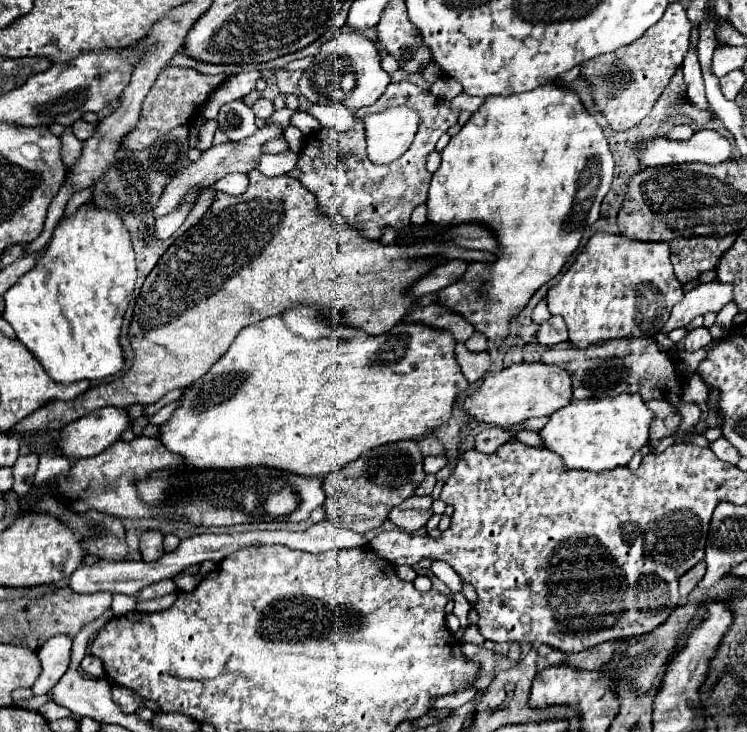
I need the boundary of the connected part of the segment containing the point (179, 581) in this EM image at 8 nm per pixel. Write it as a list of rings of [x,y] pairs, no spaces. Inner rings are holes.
[[[179,574],[179,576],[173,578],[173,580],[175,580],[175,584],[179,586],[181,592],[191,592],[191,590],[199,584],[201,578],[197,578],[197,576],[187,576],[187,574]]]

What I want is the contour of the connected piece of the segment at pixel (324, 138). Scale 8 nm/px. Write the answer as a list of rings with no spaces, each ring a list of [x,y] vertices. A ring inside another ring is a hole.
[[[397,82],[391,84],[383,98],[379,98],[375,104],[367,108],[357,110],[357,124],[355,128],[347,132],[337,132],[337,130],[319,130],[315,132],[303,146],[301,158],[299,158],[299,168],[301,168],[301,182],[307,190],[311,190],[319,202],[319,208],[327,214],[337,214],[343,218],[347,224],[357,226],[359,230],[365,232],[367,238],[375,240],[381,238],[381,228],[383,226],[395,226],[403,228],[409,224],[411,212],[417,204],[427,200],[427,190],[431,182],[431,174],[425,168],[425,156],[435,148],[437,140],[441,134],[447,132],[449,126],[457,122],[459,112],[447,110],[445,100],[435,98],[429,90],[423,90],[419,86],[413,86],[411,82]],[[395,106],[409,106],[413,108],[421,122],[419,130],[415,134],[413,144],[409,150],[395,162],[391,164],[373,164],[367,158],[365,150],[365,126],[363,118],[377,114],[387,108]],[[337,146],[349,146],[351,156],[337,158]]]

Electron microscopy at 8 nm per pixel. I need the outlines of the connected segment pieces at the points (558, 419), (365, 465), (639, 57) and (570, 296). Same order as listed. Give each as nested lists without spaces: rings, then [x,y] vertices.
[[[619,394],[615,398],[585,398],[575,400],[569,406],[563,406],[555,410],[549,416],[549,422],[539,430],[539,436],[543,440],[543,446],[563,458],[563,464],[569,470],[611,470],[615,466],[627,466],[631,456],[649,440],[649,424],[651,424],[653,412],[645,406],[643,398],[639,394]]]
[[[401,440],[369,450],[367,454],[361,454],[357,462],[351,462],[343,466],[343,470],[337,470],[325,478],[327,518],[339,528],[365,534],[373,528],[379,528],[389,510],[401,504],[403,498],[413,496],[423,478],[423,454],[419,452],[415,440]]]
[[[675,2],[665,10],[663,18],[655,26],[651,26],[641,38],[611,54],[595,56],[591,58],[591,62],[583,64],[581,74],[591,80],[593,100],[607,116],[607,122],[613,130],[627,130],[649,114],[655,100],[673,76],[675,68],[685,58],[689,46],[689,32],[691,22],[685,14],[685,8]]]
[[[593,234],[557,286],[549,288],[551,314],[563,316],[569,340],[577,348],[611,338],[655,336],[667,322],[671,308],[683,298],[673,274],[669,246],[663,242],[637,242],[621,234]]]

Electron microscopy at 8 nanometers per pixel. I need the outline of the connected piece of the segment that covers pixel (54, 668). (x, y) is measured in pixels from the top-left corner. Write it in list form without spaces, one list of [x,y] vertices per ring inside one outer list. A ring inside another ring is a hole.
[[[57,634],[49,642],[45,642],[45,646],[39,648],[37,656],[41,662],[41,674],[31,688],[35,696],[47,694],[55,686],[55,682],[59,682],[59,678],[65,674],[71,660],[71,644],[71,636]]]

